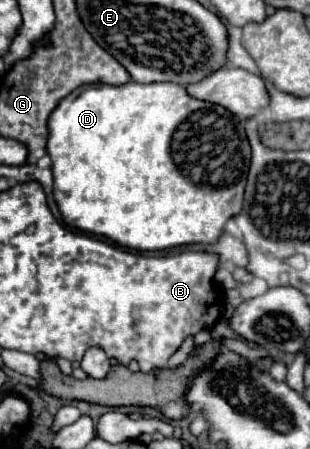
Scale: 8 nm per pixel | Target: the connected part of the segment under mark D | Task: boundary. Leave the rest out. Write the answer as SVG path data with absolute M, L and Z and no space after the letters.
M124 83L124 85L84 85L70 95L66 95L56 109L48 117L48 143L46 151L52 159L52 175L54 175L54 199L64 217L64 223L70 227L78 227L82 231L104 235L118 245L138 249L138 251L158 251L170 249L176 245L188 243L214 243L224 231L226 222L240 213L244 201L244 185L246 173L250 165L250 145L244 133L244 125L224 107L210 105L206 101L194 99L186 87L172 83Z

